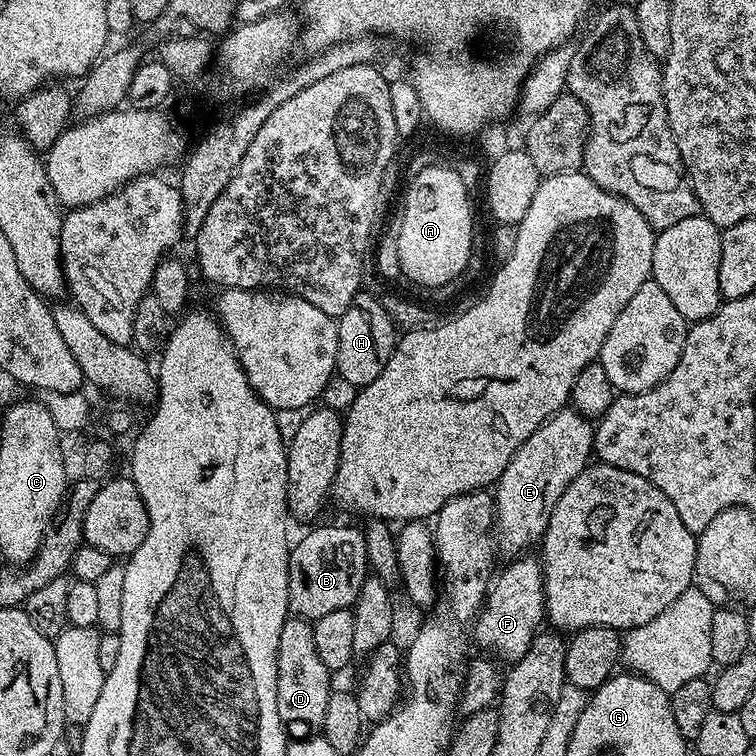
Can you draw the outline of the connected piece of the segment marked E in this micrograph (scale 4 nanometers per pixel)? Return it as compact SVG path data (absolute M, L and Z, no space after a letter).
M565 406L554 413L548 421L510 458L506 470L502 470L494 485L496 522L494 543L508 558L515 558L532 550L544 539L544 531L550 522L552 508L558 506L558 498L566 494L566 486L582 474L594 456L594 424L587 416L571 406Z

